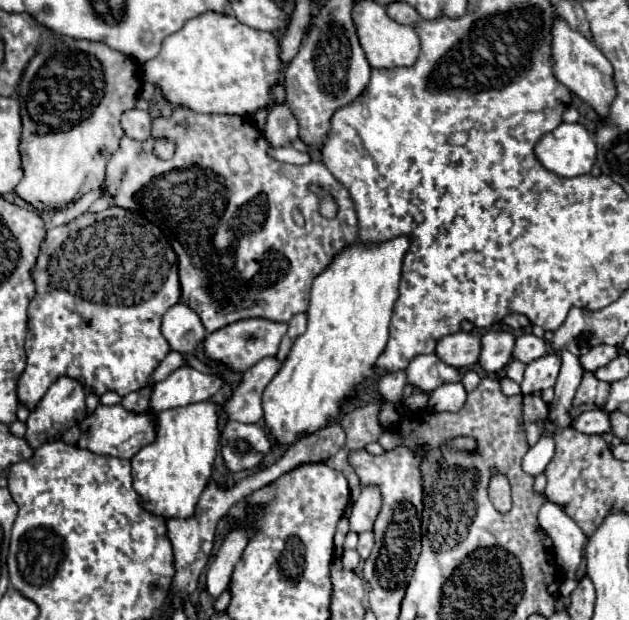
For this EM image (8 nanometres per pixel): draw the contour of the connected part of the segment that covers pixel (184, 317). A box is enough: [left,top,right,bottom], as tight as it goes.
[161,303,207,355]

